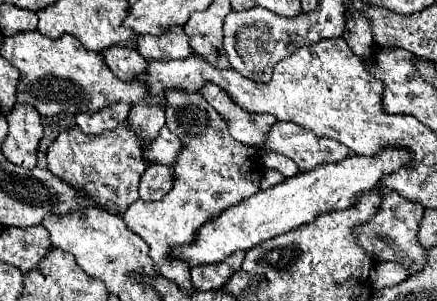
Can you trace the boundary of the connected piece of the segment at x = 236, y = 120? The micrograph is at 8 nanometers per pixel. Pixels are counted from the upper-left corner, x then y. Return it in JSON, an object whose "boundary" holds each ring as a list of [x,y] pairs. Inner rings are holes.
{"boundary":[[[205,83],[199,93],[225,119],[231,137],[245,145],[259,145],[259,141],[265,141],[265,133],[269,133],[271,125],[277,121],[273,115],[249,113],[241,109],[237,103],[233,103],[227,91],[215,83]]]}

